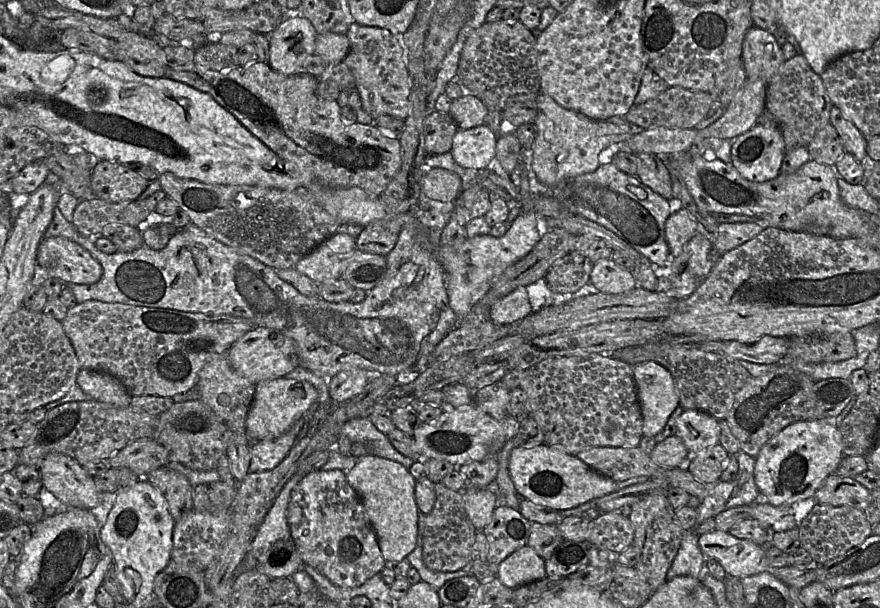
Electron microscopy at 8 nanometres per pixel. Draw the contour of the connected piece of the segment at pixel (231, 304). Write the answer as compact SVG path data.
M62 190L53 219L45 232L49 235L61 235L78 243L102 266L103 274L94 284L65 284L72 290L77 304L96 300L244 318L254 327L270 328L290 338L296 348L299 366L326 379L349 369L377 371L390 376L397 376L402 372L422 373L430 364L430 356L435 347L458 324L458 316L449 306L445 274L436 256L441 232L454 213L454 201L432 200L427 209L415 209L409 215L411 220L402 228L394 248L386 257L384 276L373 289L367 291L366 298L360 303L334 303L320 297L304 296L291 284L282 280L272 267L220 242L193 223L174 234L161 250L153 250L143 244L131 252L104 253L96 247L96 240L104 236L83 236L72 224L74 211L79 203L80 200L74 195Z

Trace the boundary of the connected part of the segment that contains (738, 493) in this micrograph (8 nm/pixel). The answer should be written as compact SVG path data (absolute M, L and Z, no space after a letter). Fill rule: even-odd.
M740 450L736 455L739 470L736 478L730 482L719 480L711 489L704 500L700 503L697 511L696 526L703 523L708 518L714 518L717 514L730 508L751 505L763 500L754 480L755 458Z

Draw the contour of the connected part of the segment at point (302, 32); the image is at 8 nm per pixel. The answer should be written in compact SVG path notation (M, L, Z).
M302 15L284 17L268 37L268 65L284 75L301 74L303 62L315 53L317 35Z

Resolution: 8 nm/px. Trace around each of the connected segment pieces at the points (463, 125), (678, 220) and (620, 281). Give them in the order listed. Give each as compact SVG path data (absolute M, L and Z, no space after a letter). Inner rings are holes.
M465 94L453 100L449 115L458 129L467 130L485 123L488 108L482 100Z
M683 208L674 209L665 222L665 238L670 257L679 256L684 246L700 230L699 223Z
M611 258L593 263L590 284L599 292L621 294L638 287L633 272L618 266Z

